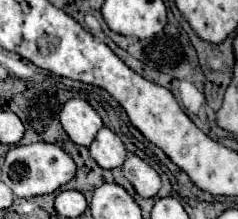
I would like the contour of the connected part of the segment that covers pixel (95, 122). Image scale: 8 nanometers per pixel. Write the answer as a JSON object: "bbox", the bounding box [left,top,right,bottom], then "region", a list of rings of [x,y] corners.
{"bbox":[60,97,102,147],"region":[[[80,97],[66,101],[66,105],[60,111],[60,123],[74,143],[86,147],[94,141],[98,129],[102,127],[100,115],[88,101]]]}

